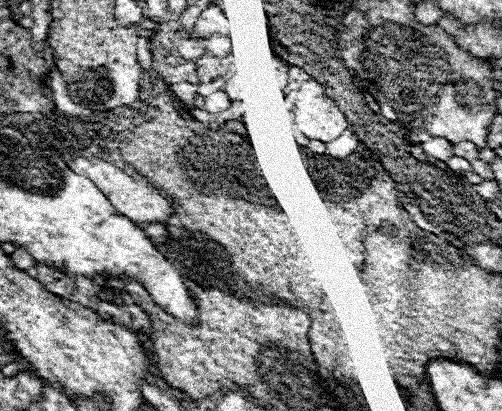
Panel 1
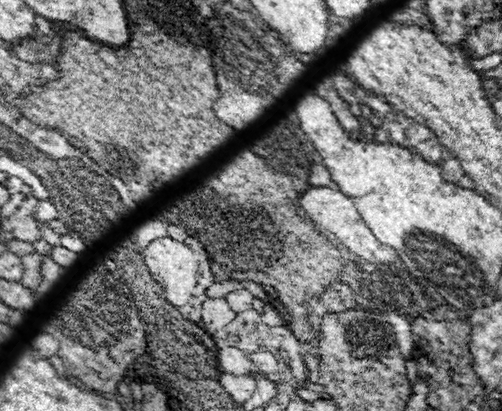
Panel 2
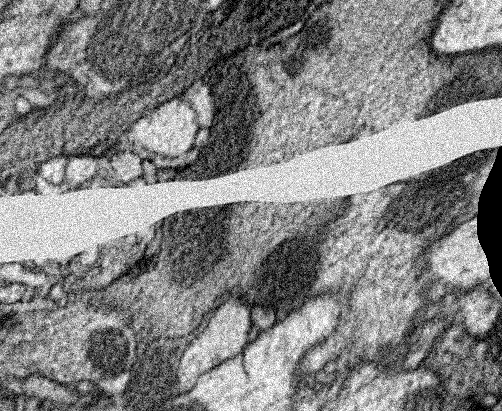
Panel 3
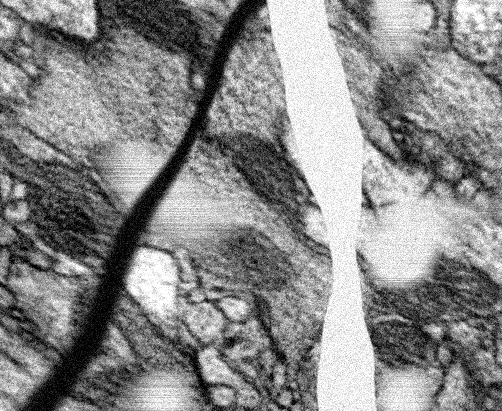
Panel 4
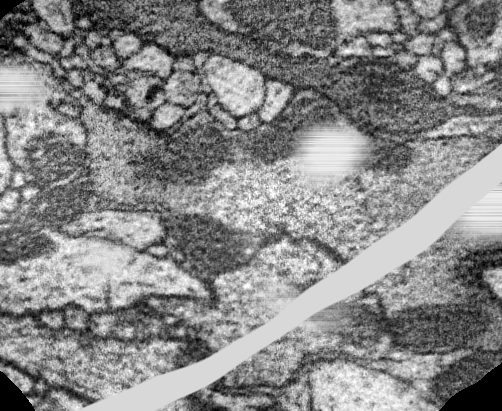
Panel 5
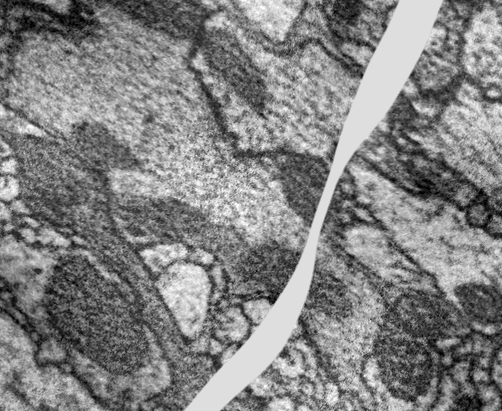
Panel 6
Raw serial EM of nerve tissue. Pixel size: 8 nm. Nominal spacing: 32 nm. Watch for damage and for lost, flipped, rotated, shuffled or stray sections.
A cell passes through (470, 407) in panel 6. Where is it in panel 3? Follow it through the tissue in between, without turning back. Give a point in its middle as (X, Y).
(45, 389)

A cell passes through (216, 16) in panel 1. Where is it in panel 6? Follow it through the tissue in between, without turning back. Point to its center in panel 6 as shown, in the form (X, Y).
(280, 409)

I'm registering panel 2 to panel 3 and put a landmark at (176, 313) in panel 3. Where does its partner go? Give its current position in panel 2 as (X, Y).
(318, 263)

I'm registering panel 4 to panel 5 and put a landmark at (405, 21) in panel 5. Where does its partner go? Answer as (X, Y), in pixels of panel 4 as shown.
(6, 263)

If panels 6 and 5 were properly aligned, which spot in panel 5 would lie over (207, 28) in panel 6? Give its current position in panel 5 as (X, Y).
(380, 333)

